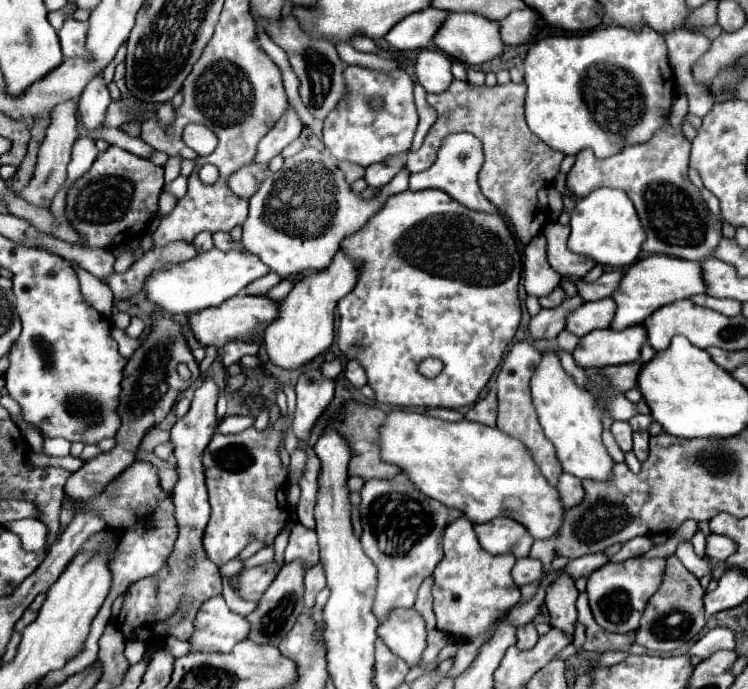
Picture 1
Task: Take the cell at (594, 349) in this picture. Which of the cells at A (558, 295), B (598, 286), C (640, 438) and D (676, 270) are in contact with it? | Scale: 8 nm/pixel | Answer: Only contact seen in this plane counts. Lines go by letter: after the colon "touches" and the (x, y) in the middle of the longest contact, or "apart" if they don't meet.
A: apart
B: apart
C: apart
D: touches (625, 327)

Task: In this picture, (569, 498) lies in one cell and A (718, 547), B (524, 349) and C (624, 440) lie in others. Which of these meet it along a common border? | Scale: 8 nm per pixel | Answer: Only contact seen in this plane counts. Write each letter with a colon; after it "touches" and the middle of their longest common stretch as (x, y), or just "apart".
A: apart
B: touches (558, 478)
C: apart

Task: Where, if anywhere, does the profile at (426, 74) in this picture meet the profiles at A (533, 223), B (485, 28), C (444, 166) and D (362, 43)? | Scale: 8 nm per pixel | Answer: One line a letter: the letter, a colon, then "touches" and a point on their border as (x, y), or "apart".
A: touches (443, 91)
B: touches (439, 50)
C: apart
D: apart

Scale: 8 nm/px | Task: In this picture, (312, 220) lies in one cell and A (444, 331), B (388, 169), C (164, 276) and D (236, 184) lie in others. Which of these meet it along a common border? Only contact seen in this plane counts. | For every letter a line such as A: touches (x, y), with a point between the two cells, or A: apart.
A: touches (372, 216)
B: touches (392, 178)
C: touches (257, 256)
D: touches (259, 186)

